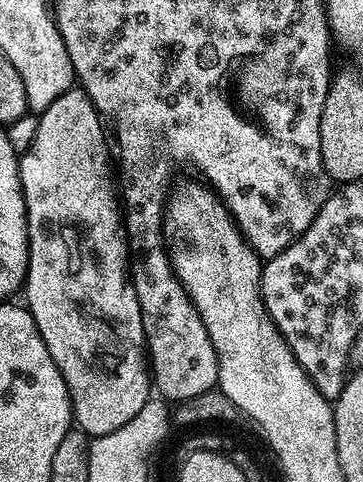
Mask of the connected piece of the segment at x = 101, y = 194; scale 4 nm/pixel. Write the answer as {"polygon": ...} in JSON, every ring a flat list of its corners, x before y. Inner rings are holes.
{"polygon":[[71,88,52,100,37,118,34,139,26,155,23,153,18,159,30,249,24,305,34,317,36,328,48,348,48,356,52,356,56,368,60,368,60,376,64,376,77,429,95,439,128,424,128,420,132,420,152,397,152,378,144,353,142,313,133,281,128,277,124,214,116,193,116,174,110,171,112,150,106,147,108,134,102,115,82,89]]}

